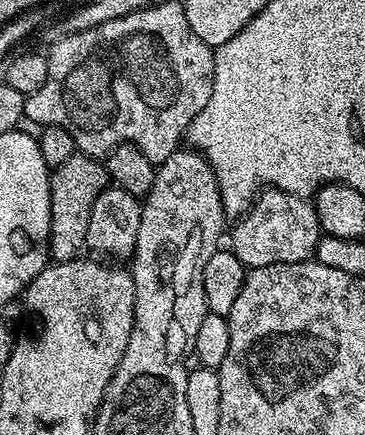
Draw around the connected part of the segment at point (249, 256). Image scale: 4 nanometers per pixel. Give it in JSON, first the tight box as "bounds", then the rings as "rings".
{"bounds":[230,188,322,270],"rings":[[[271,188],[261,189],[252,205],[248,207],[247,212],[237,222],[240,223],[233,230],[231,227],[230,230],[230,238],[232,234],[230,249],[232,253],[238,256],[238,260],[242,260],[244,267],[253,270],[266,268],[270,264],[307,262],[315,255],[316,246],[322,237],[322,231],[318,224],[318,216],[316,215],[316,207],[309,199],[299,198],[297,194],[273,190]]]}

